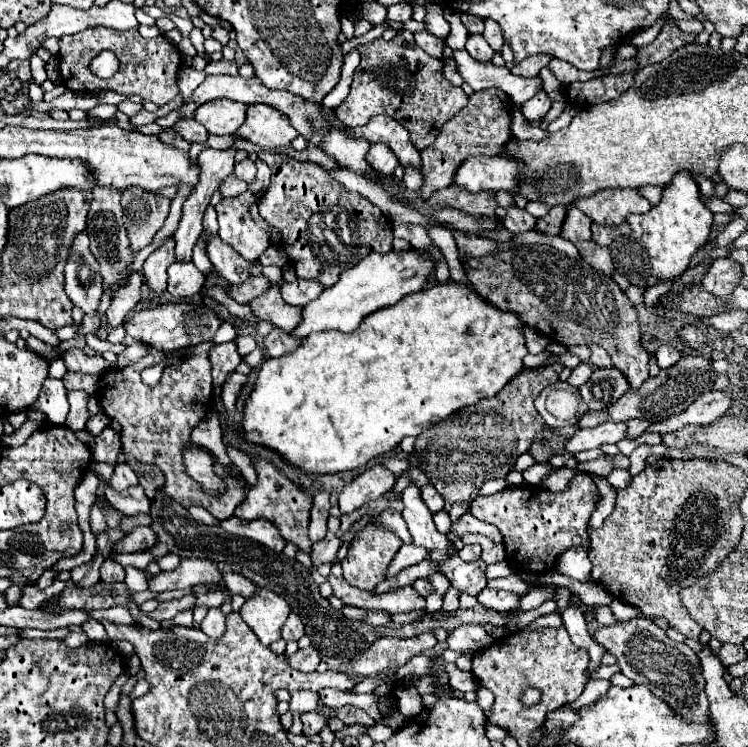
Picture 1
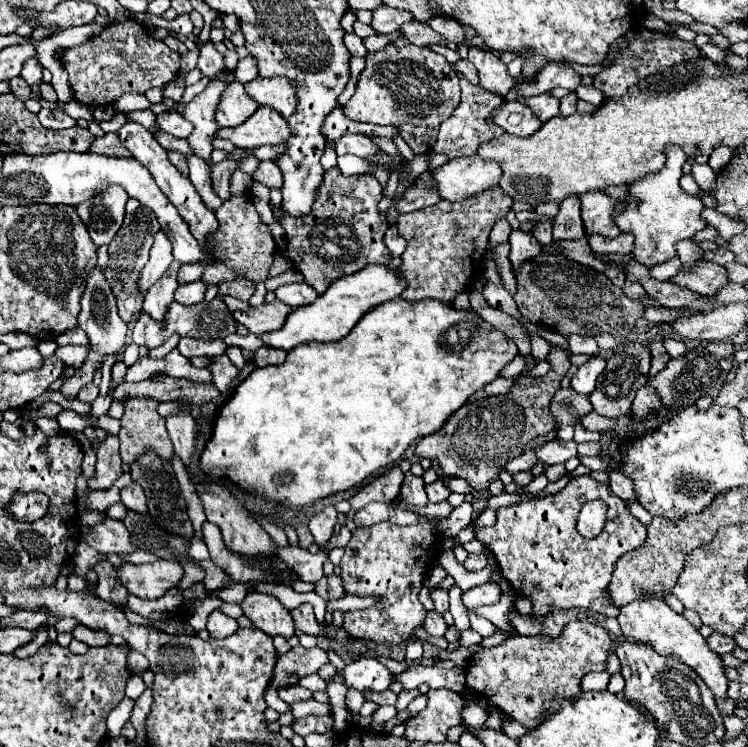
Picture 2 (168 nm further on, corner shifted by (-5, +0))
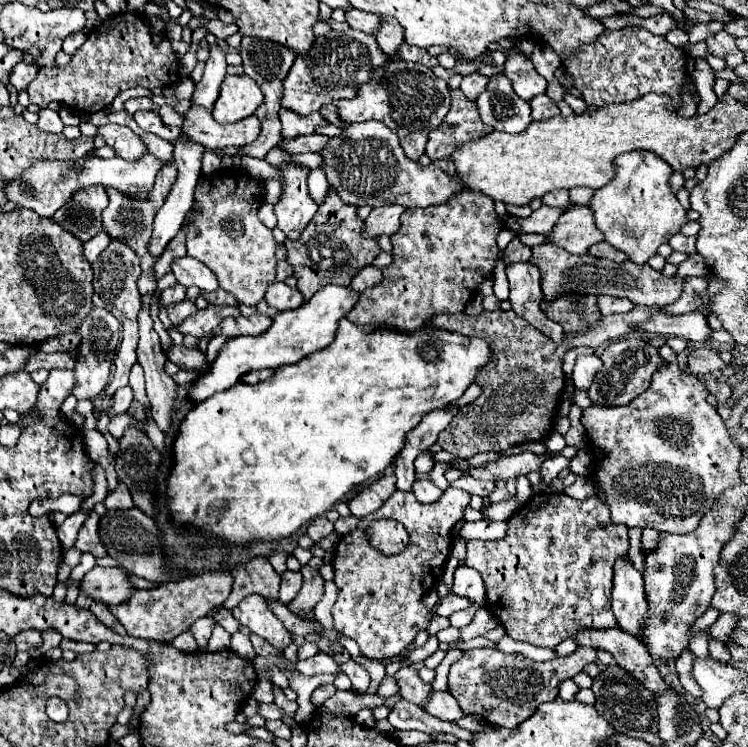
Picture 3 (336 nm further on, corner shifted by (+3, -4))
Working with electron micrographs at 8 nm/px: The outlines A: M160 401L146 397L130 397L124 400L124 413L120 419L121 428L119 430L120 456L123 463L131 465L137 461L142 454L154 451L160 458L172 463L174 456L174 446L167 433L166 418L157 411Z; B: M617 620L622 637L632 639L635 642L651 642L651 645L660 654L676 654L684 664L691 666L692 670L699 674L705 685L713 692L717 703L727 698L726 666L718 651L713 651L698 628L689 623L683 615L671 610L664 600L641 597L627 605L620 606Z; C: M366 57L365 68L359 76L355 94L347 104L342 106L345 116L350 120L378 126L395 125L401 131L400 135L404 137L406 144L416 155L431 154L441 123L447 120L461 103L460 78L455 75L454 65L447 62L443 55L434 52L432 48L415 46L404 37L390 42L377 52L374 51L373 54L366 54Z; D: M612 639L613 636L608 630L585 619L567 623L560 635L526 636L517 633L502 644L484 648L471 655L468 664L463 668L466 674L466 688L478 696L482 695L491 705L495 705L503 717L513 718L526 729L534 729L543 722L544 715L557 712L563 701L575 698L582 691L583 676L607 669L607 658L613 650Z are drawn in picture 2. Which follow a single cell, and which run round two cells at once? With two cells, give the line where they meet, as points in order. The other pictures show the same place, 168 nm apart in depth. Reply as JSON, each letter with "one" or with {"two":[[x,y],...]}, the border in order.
{"A":"one","B":"one","C":"one","D":"one"}

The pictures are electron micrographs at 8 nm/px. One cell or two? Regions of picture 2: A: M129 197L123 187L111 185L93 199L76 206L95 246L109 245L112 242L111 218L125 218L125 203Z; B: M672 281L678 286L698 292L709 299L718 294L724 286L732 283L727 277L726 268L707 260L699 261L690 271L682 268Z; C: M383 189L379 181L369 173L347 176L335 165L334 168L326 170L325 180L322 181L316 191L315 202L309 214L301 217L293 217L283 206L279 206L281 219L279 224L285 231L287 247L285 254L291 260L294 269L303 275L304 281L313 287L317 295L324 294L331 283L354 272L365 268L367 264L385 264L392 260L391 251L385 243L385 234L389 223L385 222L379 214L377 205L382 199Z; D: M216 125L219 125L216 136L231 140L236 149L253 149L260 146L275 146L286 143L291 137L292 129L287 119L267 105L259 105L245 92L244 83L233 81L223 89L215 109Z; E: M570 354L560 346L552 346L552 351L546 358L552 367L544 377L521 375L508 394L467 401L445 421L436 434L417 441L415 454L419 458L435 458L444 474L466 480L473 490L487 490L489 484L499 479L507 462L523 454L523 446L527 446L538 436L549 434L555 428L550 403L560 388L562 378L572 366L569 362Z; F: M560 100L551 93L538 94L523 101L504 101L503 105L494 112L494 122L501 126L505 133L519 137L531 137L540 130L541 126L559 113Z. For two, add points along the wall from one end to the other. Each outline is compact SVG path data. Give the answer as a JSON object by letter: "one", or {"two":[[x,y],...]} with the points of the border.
{"A":"one","B":"one","C":"one","D":{"two":[[260,105],[241,124],[219,128]]},"E":"one","F":{"two":[[522,103],[532,113],[544,122]]}}

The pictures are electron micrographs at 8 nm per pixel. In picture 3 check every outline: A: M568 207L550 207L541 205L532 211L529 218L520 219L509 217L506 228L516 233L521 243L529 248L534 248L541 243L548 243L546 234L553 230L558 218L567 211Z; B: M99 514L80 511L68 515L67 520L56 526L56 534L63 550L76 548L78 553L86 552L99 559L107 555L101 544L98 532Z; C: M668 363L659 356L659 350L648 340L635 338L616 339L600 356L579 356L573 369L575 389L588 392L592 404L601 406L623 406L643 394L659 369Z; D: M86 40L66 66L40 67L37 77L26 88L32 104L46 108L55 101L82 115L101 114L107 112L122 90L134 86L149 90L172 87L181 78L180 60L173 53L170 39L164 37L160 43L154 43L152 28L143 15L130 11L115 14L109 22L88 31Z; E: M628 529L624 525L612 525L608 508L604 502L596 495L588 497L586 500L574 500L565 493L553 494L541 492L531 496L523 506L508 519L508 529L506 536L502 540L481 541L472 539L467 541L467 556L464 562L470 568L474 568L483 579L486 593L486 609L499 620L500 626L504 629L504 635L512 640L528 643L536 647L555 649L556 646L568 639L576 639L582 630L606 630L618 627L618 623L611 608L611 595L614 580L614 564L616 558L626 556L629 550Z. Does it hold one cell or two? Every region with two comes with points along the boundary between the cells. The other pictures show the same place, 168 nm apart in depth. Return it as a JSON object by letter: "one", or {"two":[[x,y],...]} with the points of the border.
{"A":{"two":[[518,235],[521,232],[545,235]]},"B":{"two":[[85,514],[75,538],[74,547]]},"C":{"two":[[599,356],[601,366],[594,375],[588,390]]},"D":"one","E":"one"}

